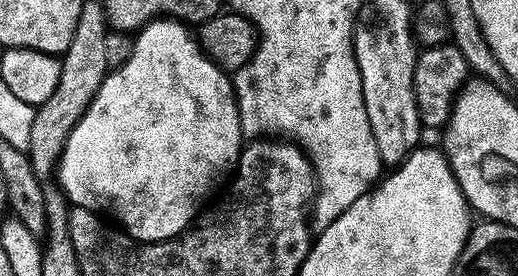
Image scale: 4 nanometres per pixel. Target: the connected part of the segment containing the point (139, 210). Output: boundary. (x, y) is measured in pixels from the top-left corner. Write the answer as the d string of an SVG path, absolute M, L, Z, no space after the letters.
M160 18L145 25L144 28L140 28L134 40L135 45L132 46L127 61L120 68L112 67L108 71L93 98L93 102L89 102L81 122L77 122L77 126L73 128L73 134L65 142L65 150L61 154L57 169L57 184L58 187L62 188L63 195L67 197L68 205L84 208L90 212L98 212L114 221L122 231L133 237L134 240L144 244L152 244L158 240L168 240L174 236L180 236L191 225L191 221L208 203L207 195L226 176L228 179L234 173L239 163L239 153L245 143L245 137L239 125L239 107L235 101L235 86L232 77L222 68L218 68L203 53L203 48L188 25L181 24L177 20Z

